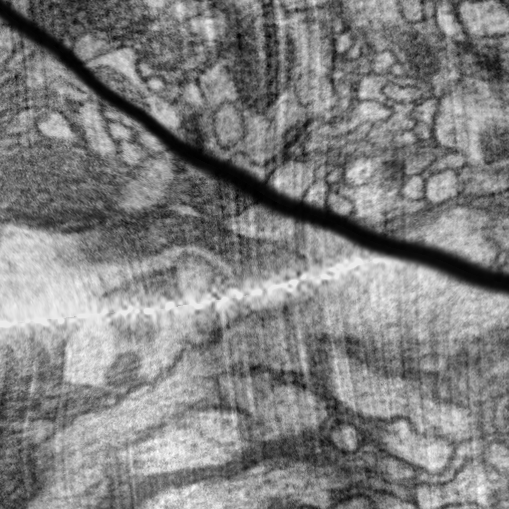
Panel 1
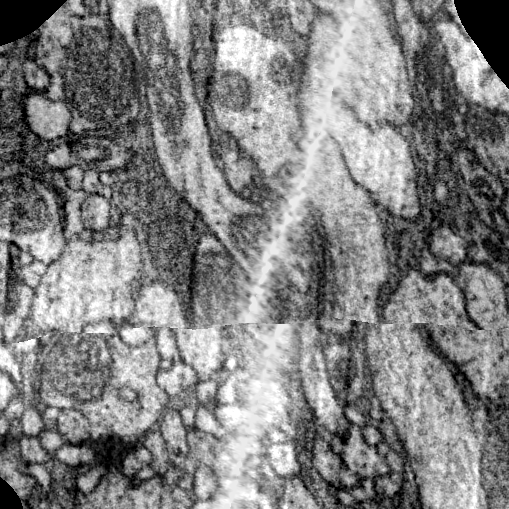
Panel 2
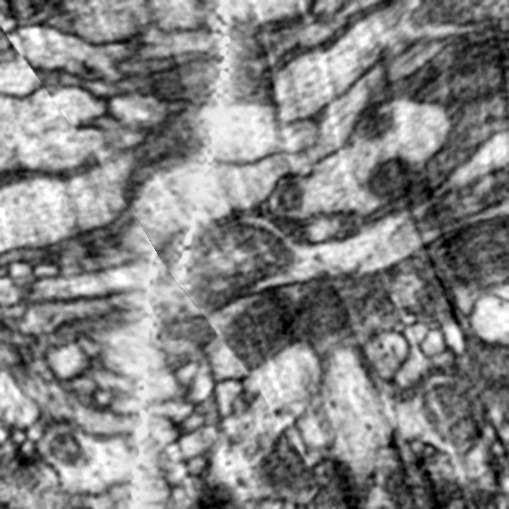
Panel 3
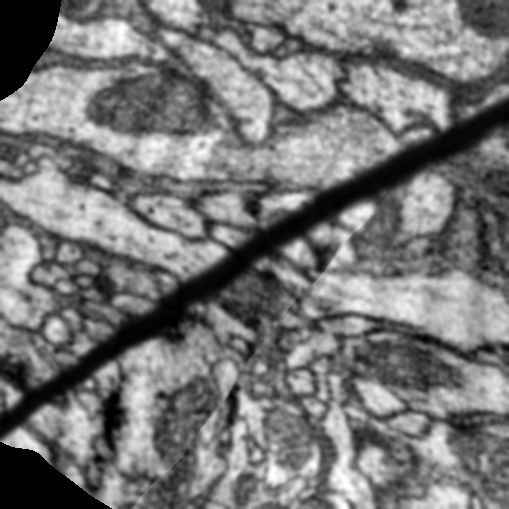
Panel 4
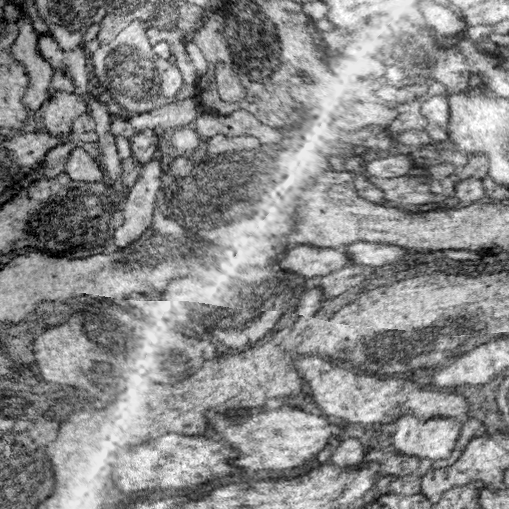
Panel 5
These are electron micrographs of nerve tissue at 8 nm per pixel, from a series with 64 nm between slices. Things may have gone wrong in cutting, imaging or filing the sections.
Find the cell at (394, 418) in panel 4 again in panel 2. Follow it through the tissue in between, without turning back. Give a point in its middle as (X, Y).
(36, 78)

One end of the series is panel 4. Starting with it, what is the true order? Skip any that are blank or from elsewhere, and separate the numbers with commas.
4, 5, 1, 2, 3

